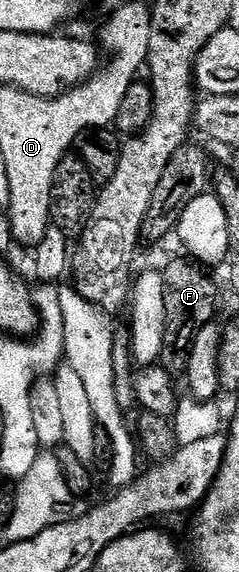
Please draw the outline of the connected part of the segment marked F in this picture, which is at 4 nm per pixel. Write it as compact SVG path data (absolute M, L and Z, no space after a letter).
M186 257L181 258L172 260L162 271L166 325L160 366L175 377L185 376L196 333L200 333L200 329L204 329L204 325L215 318L214 306L218 303L218 287L202 272L205 270L197 262Z

